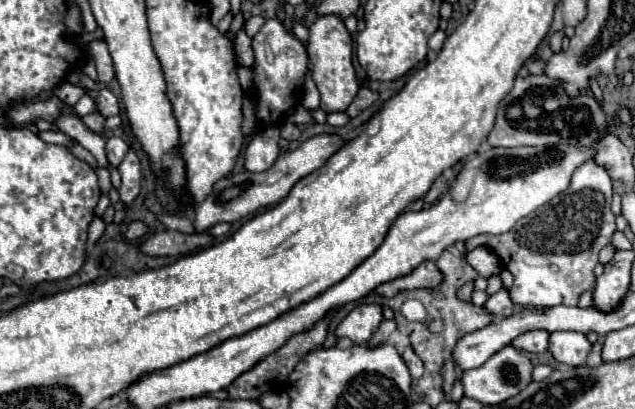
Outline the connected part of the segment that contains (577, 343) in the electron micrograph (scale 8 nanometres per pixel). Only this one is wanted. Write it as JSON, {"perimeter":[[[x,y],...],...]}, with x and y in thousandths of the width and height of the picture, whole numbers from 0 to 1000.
{"perimeter":[[[868,812],[865,817],[865,856],[871,875],[893,895],[915,895],[924,880],[931,856],[931,836],[921,817],[912,812]]]}

